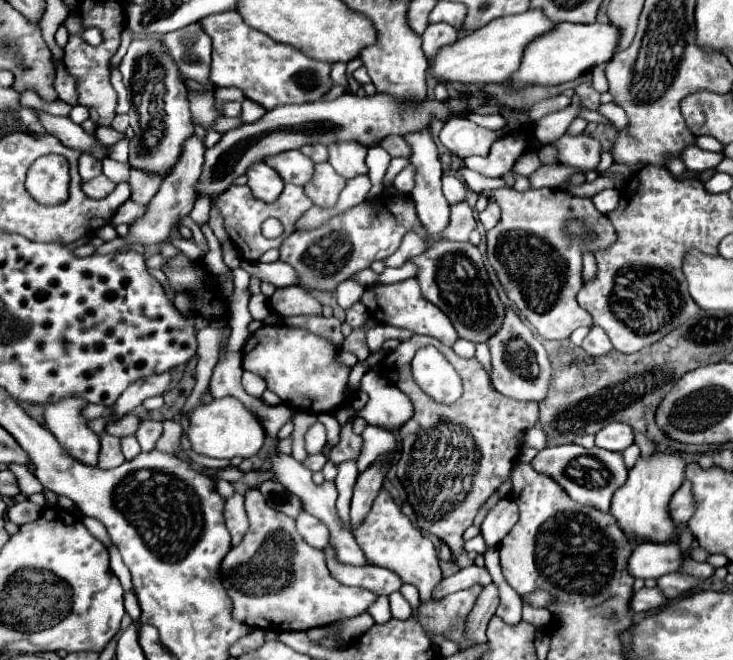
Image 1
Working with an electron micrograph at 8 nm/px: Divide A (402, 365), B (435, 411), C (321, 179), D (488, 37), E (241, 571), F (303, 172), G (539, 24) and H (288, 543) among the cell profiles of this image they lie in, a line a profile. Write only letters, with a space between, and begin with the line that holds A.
A B
C
D G
E H
F

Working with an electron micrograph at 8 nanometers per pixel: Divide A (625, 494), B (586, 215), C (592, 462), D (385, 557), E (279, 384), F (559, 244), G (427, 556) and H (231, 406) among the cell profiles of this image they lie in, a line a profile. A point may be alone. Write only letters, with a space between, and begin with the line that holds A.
A
B F
C
D G
E
H

